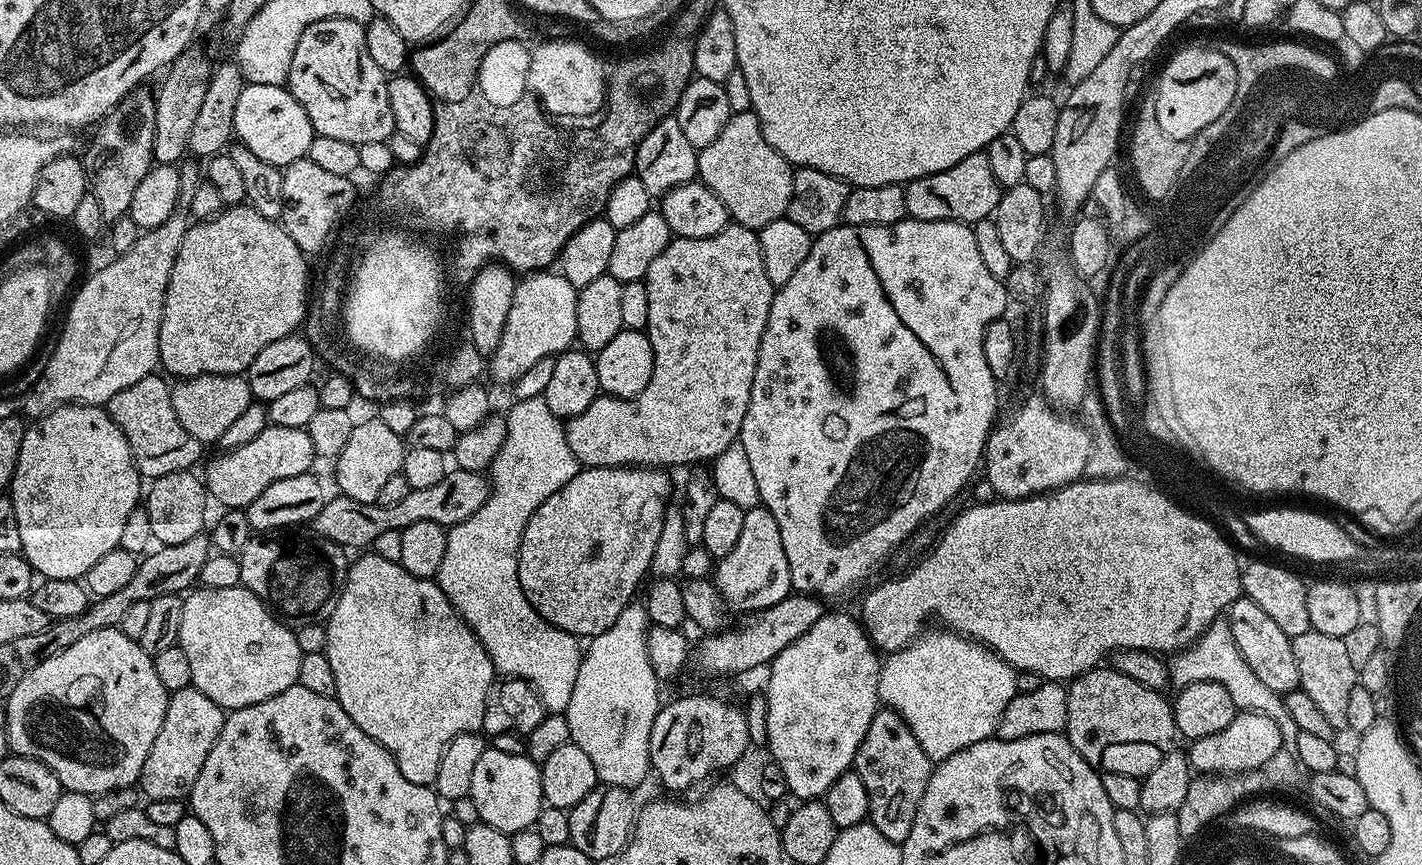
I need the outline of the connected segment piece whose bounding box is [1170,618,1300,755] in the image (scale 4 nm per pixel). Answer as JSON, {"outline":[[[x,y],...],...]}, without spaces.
{"outline":[[[1217,618],[1209,623],[1208,631],[1196,639],[1194,646],[1189,646],[1173,655],[1170,660],[1170,680],[1173,685],[1183,686],[1190,682],[1218,682],[1226,686],[1230,698],[1234,698],[1237,709],[1246,712],[1266,714],[1266,718],[1274,718],[1278,726],[1278,734],[1282,734],[1282,751],[1296,755],[1298,746],[1298,726],[1284,705],[1284,696],[1270,690],[1270,686],[1258,682],[1258,674],[1250,670],[1250,665],[1242,658],[1234,638],[1230,634],[1227,619]]]}

